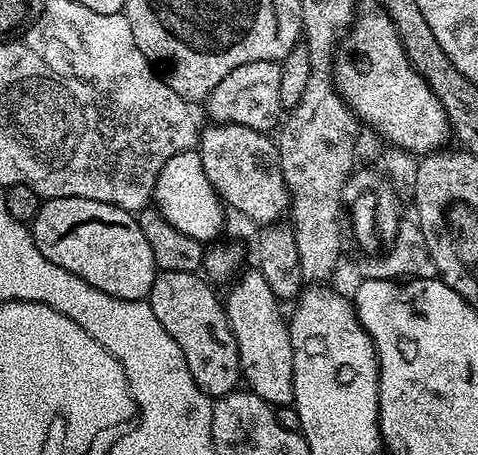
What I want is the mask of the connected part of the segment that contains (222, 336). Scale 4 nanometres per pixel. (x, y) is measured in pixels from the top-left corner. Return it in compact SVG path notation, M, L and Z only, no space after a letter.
M164 270L155 273L148 301L152 312L156 312L156 320L164 324L164 332L168 332L168 336L176 340L180 352L184 352L184 360L188 360L188 372L192 372L192 380L196 380L196 384L211 399L217 400L239 389L242 369L236 336L230 327L223 299L220 294L218 298L213 288L215 289L201 273Z

